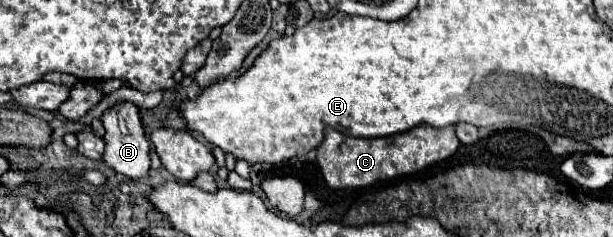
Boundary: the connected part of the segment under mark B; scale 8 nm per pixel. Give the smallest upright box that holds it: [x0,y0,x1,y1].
[101,101,151,179]

